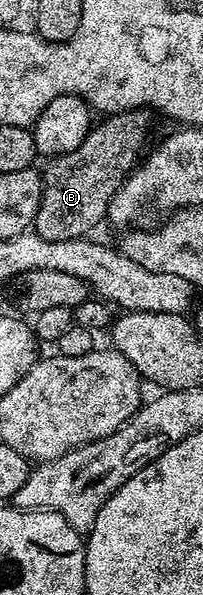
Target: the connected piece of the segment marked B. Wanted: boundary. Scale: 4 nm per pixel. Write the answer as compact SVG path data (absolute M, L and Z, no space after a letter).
M146 109L102 117L75 152L48 159L49 167L43 170L39 212L32 224L36 234L43 240L75 240L92 235L92 230L106 221L109 202L138 163L153 118Z

